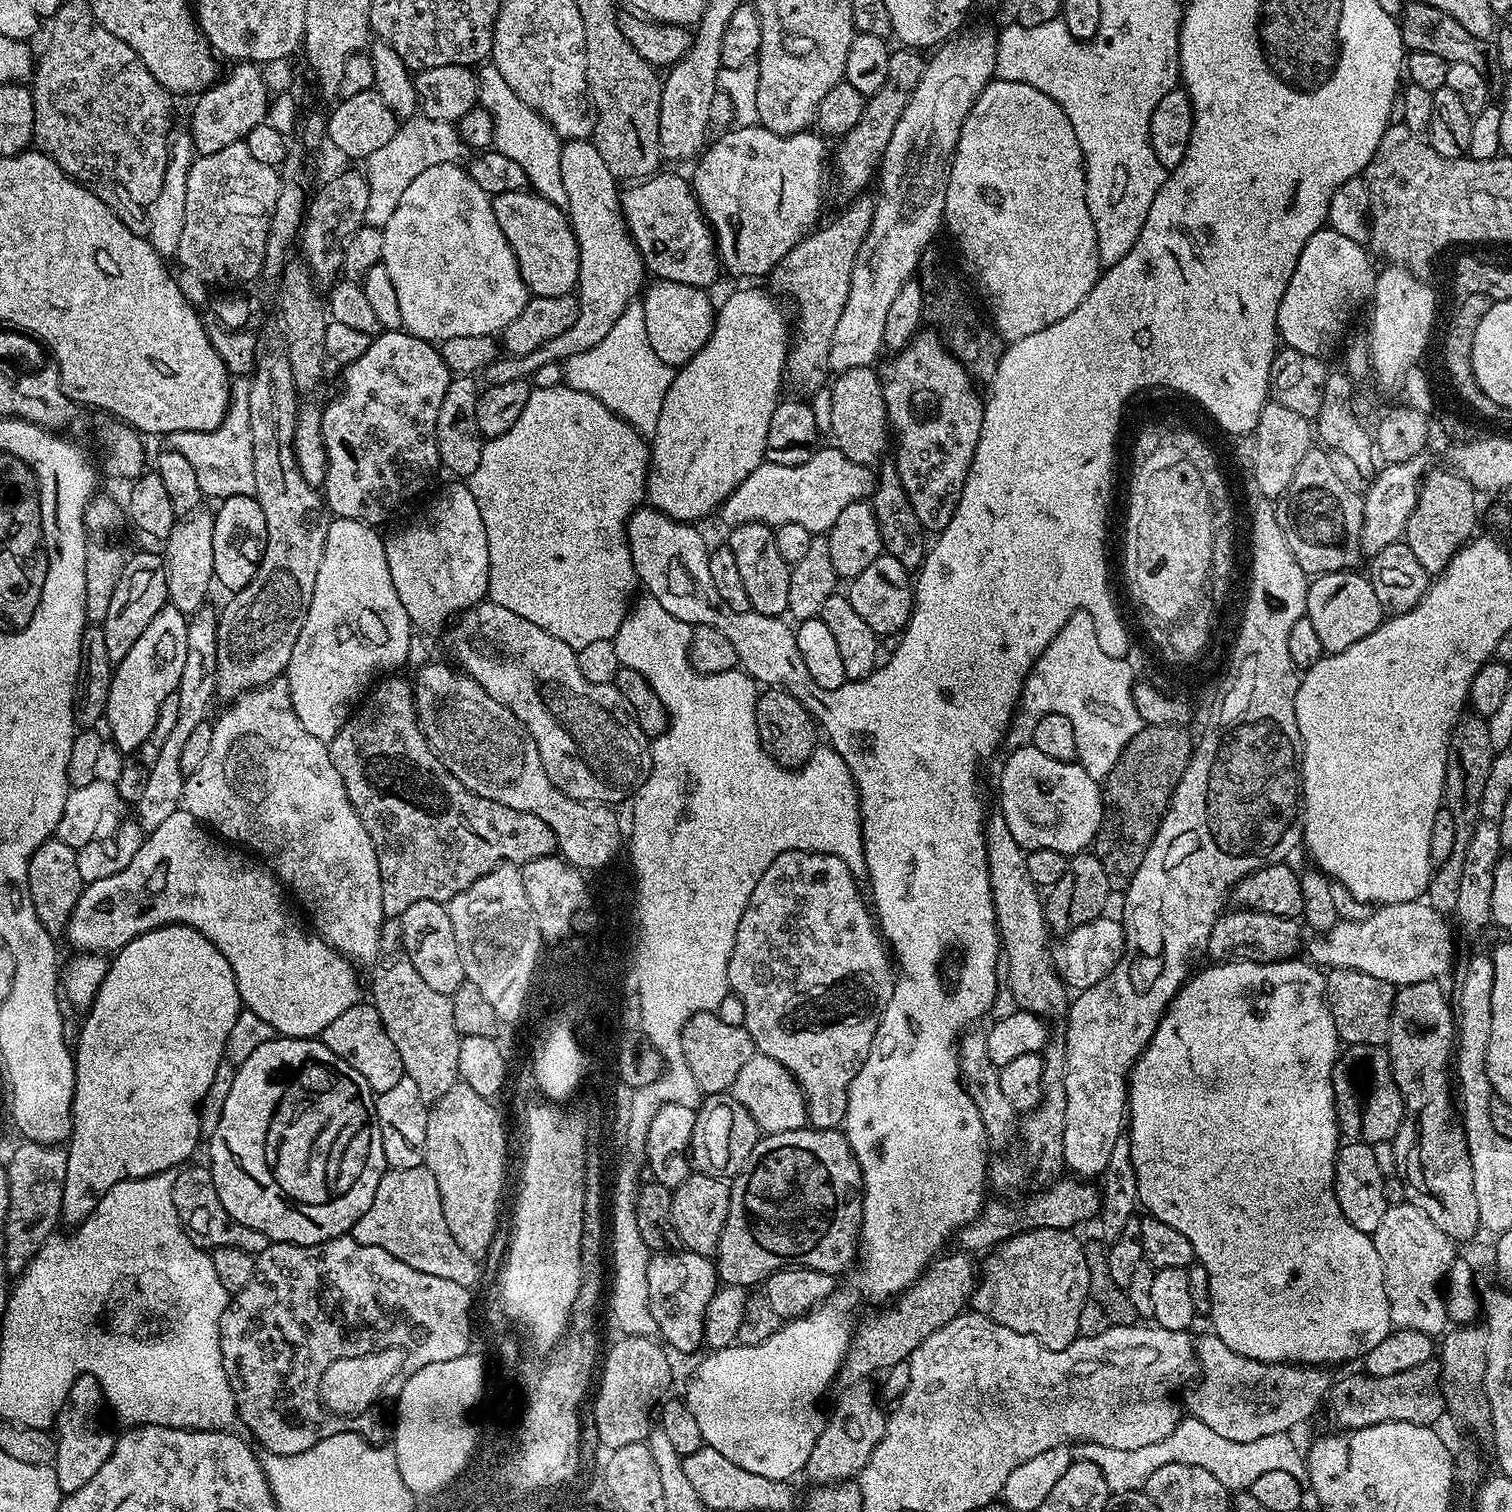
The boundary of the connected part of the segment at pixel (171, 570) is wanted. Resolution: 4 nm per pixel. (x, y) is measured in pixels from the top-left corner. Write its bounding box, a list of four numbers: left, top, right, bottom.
[162,510,214,614]

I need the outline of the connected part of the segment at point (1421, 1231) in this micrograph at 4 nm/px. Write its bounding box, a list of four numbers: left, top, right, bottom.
[1371,1204,1457,1338]

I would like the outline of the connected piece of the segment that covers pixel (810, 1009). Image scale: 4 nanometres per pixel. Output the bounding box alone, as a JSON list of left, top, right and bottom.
[728,852,894,1128]

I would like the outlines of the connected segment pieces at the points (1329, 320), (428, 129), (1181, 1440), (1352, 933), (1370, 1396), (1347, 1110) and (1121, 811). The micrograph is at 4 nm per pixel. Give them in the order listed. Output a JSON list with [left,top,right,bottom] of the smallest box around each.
[[1276,226,1378,357],[364,114,470,228],[1072,1415,1308,1494],[1306,899,1454,986],[1326,1358,1446,1430],[1332,1044,1404,1146],[1094,724,1194,890]]

